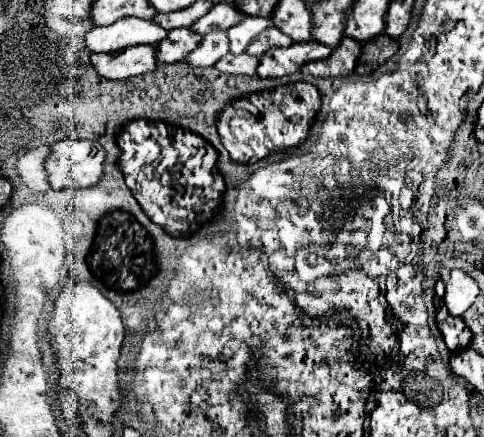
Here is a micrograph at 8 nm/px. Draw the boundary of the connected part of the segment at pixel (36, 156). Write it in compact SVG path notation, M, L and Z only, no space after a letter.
M37 147L27 151L23 157L17 159L17 173L21 181L33 191L47 191L47 175L45 175L45 159L49 155L49 147Z

